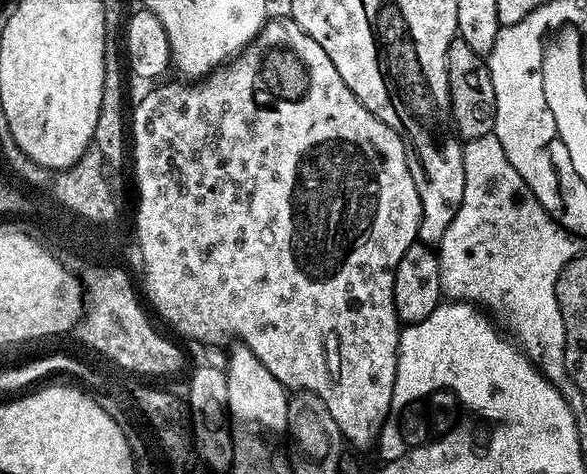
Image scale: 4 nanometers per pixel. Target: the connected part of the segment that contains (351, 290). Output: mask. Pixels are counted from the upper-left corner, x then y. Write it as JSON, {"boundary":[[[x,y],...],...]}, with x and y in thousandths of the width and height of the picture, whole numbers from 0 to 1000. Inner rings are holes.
{"boundary":[[[492,36],[462,38],[443,61],[438,78],[404,120],[373,141],[371,148],[358,152],[356,158],[336,171],[303,173],[310,175],[283,175],[278,184],[252,194],[228,226],[228,378],[235,384],[235,447],[228,454],[225,487],[228,496],[242,487],[242,508],[237,513],[240,532],[249,530],[249,521],[283,521],[283,546],[296,546],[296,555],[303,555],[303,563],[283,563],[283,639],[269,631],[269,643],[262,656],[271,667],[278,665],[307,705],[325,707],[330,715],[346,715],[351,724],[371,724],[376,715],[392,715],[400,707],[405,713],[404,722],[421,732],[446,764],[450,778],[457,778],[457,787],[463,787],[463,795],[470,795],[470,804],[477,804],[482,816],[501,829],[542,833],[545,846],[559,854],[559,871],[566,871],[566,888],[572,888],[584,928],[591,937],[605,935],[610,943],[624,943],[630,935],[632,941],[642,928],[651,899],[656,897],[664,876],[664,859],[675,848],[668,838],[668,812],[678,806],[675,770],[678,768],[681,684],[671,641],[671,578],[675,559],[681,559],[681,542],[688,542],[695,517],[707,513],[712,502],[712,477],[719,456],[716,416],[709,407],[709,390],[695,357],[692,310],[685,302],[685,291],[666,268],[654,264],[654,255],[647,255],[627,230],[620,230],[620,222],[603,203],[600,188],[586,179],[586,162],[572,154],[572,137],[566,137],[559,112],[552,112],[552,103],[545,103],[545,95],[538,95],[538,86],[532,86],[532,78],[525,78],[525,70],[518,70],[518,61],[511,61],[511,53],[504,53]]]}

